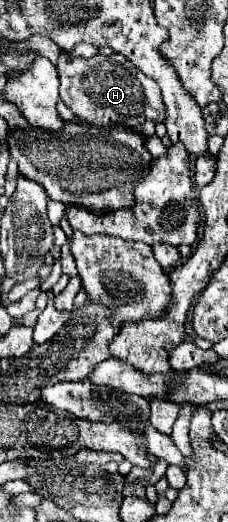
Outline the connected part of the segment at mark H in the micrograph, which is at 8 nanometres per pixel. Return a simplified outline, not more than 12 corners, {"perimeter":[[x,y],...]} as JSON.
{"perimeter":[[60,52],[60,100],[88,124],[164,120],[122,54]]}

